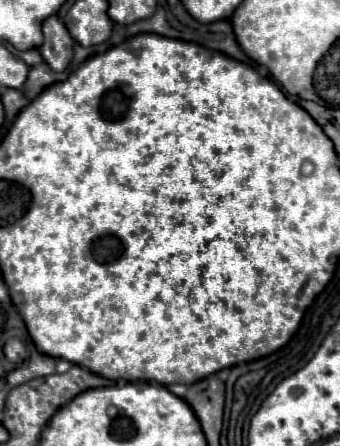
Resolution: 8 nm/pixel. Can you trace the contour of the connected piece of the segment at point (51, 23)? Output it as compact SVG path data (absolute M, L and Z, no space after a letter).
M58 16L47 18L43 22L43 36L45 40L39 46L43 60L51 70L63 72L72 59L74 44L65 24Z

